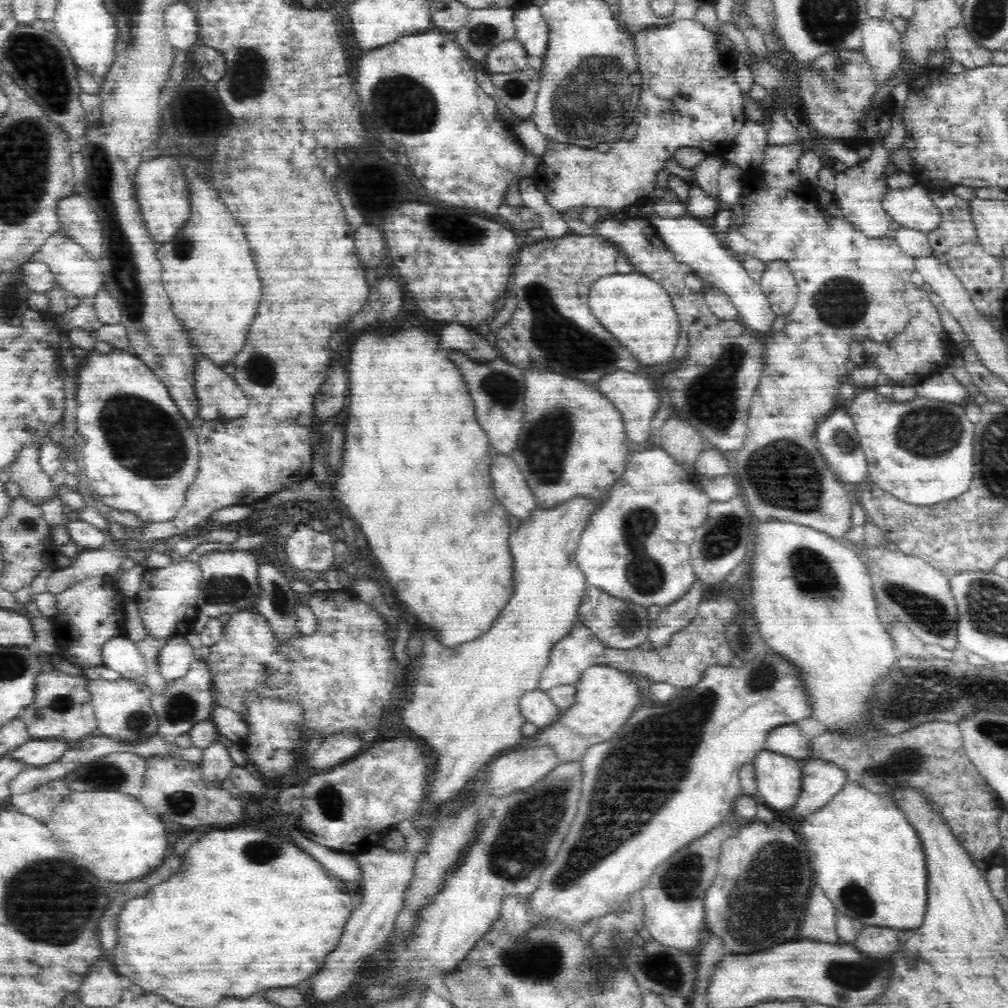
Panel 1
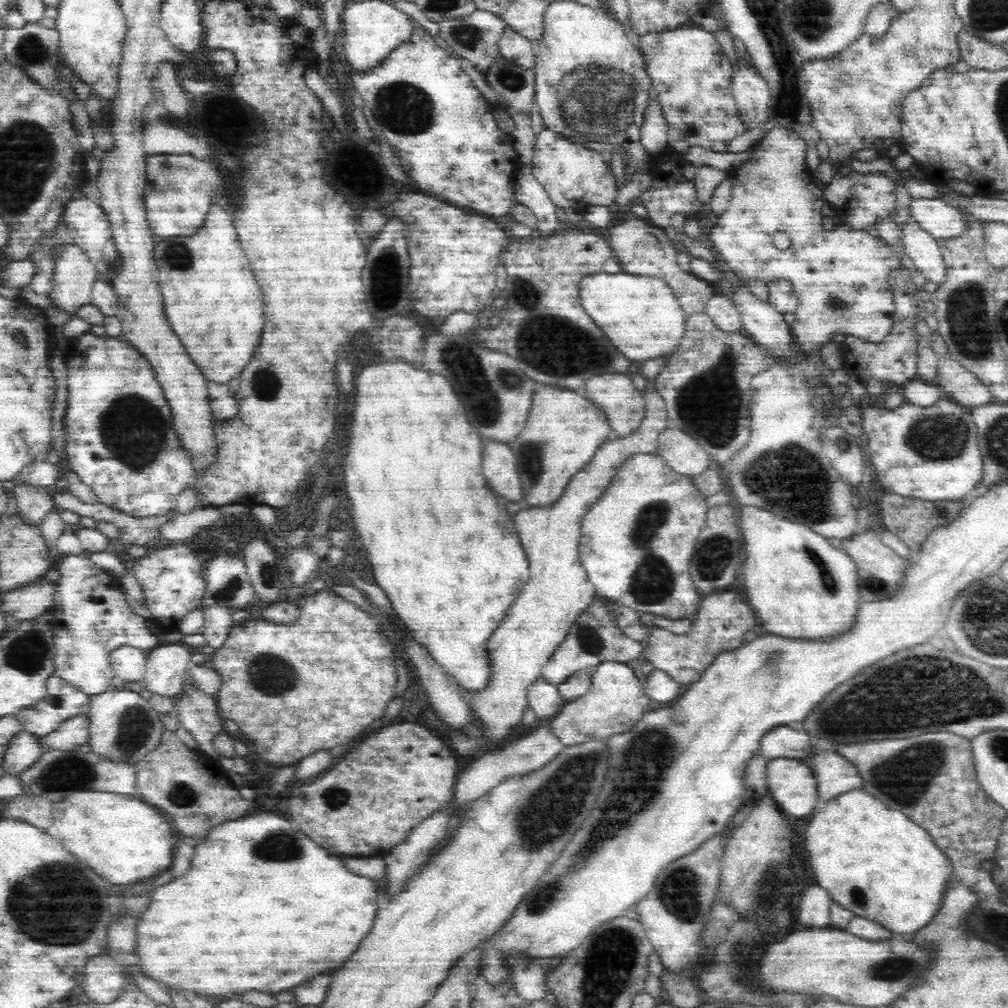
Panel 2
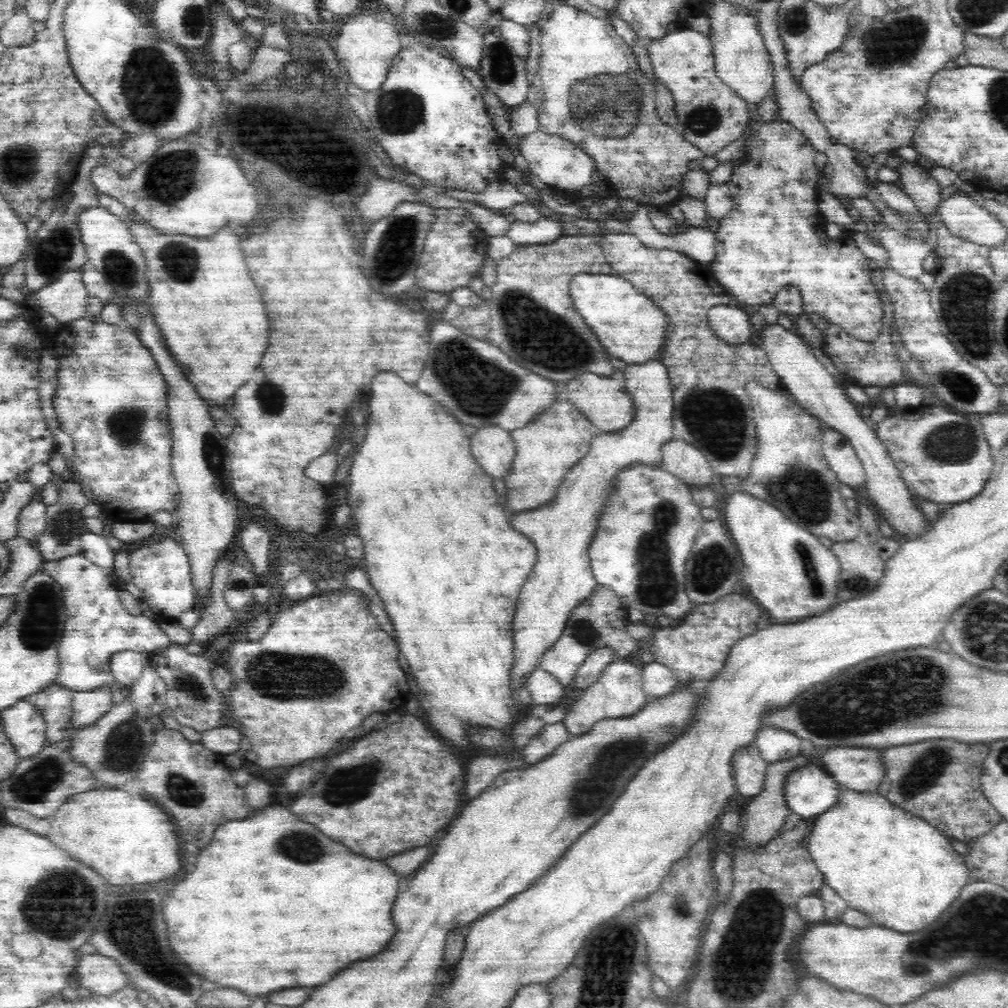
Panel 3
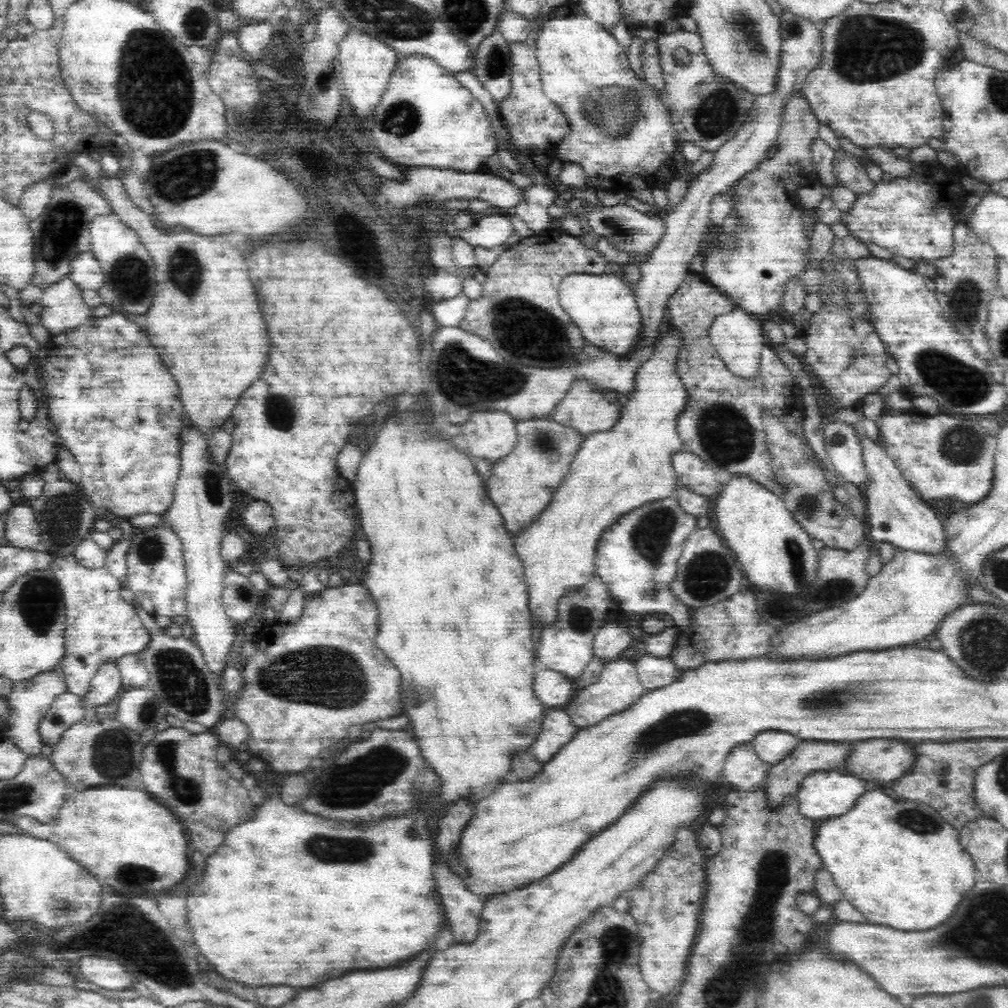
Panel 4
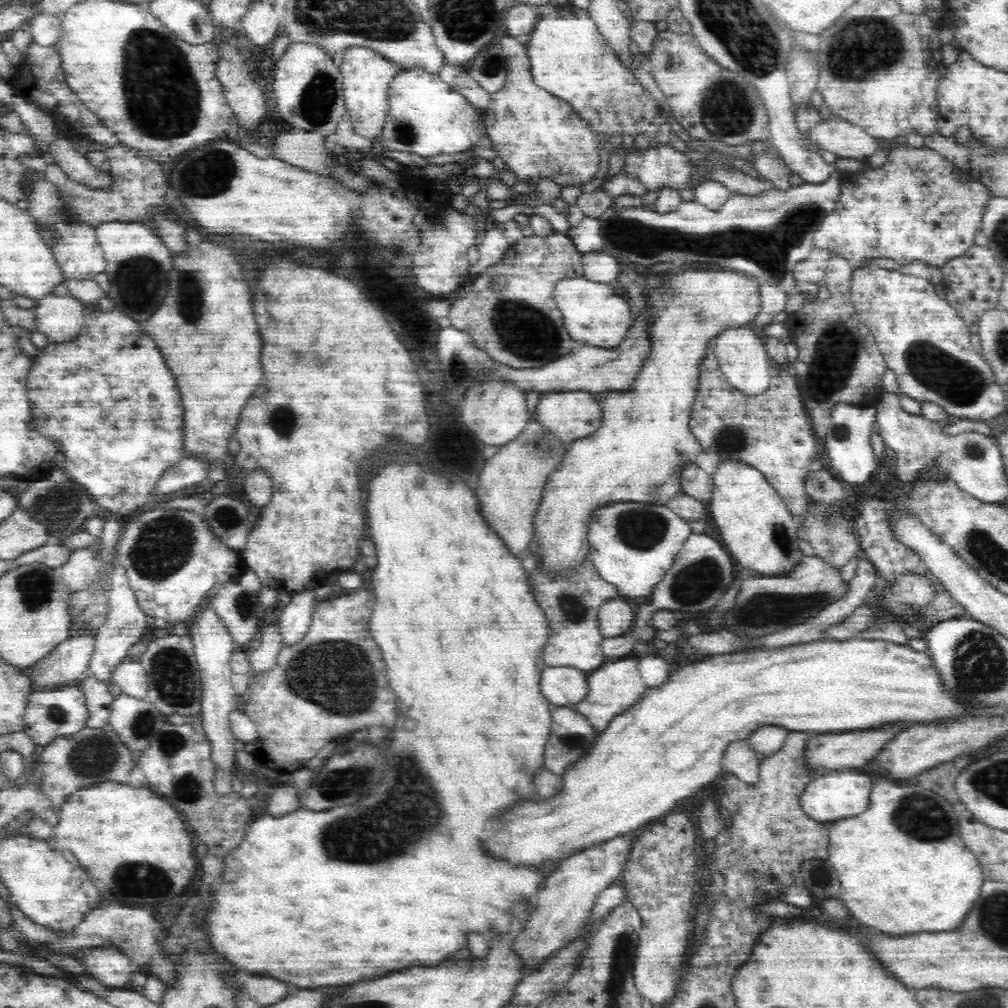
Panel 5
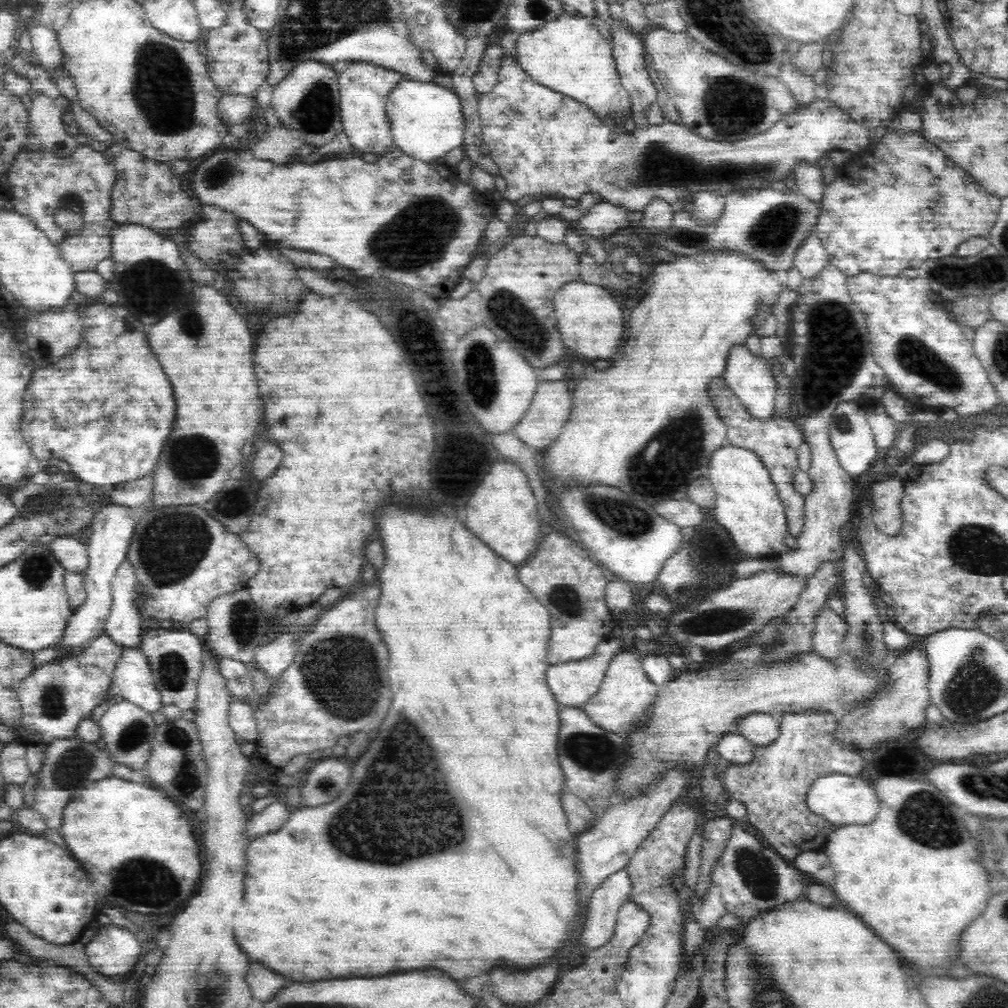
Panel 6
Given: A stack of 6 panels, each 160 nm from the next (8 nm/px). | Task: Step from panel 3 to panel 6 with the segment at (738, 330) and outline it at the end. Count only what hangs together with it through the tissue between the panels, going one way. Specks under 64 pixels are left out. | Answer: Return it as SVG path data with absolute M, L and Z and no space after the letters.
M736 342L728 348L725 368L721 372L725 383L733 390L733 393L743 402L747 411L754 416L762 418L770 416L774 410L775 394L778 384L769 372L769 367L762 354L756 356L745 342Z

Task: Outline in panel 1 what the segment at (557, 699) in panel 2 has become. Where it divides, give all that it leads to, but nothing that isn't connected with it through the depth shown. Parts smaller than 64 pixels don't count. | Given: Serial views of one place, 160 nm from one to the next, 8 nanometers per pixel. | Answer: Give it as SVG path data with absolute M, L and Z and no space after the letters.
M540 689L524 693L519 698L518 706L524 723L532 723L540 729L556 722L560 716L558 708Z

